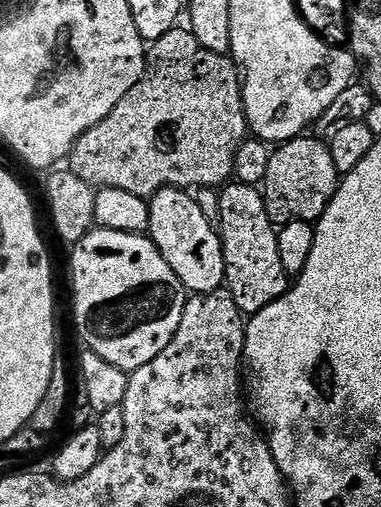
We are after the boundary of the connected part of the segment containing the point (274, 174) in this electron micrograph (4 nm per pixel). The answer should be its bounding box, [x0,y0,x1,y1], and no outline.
[263,137,339,225]

